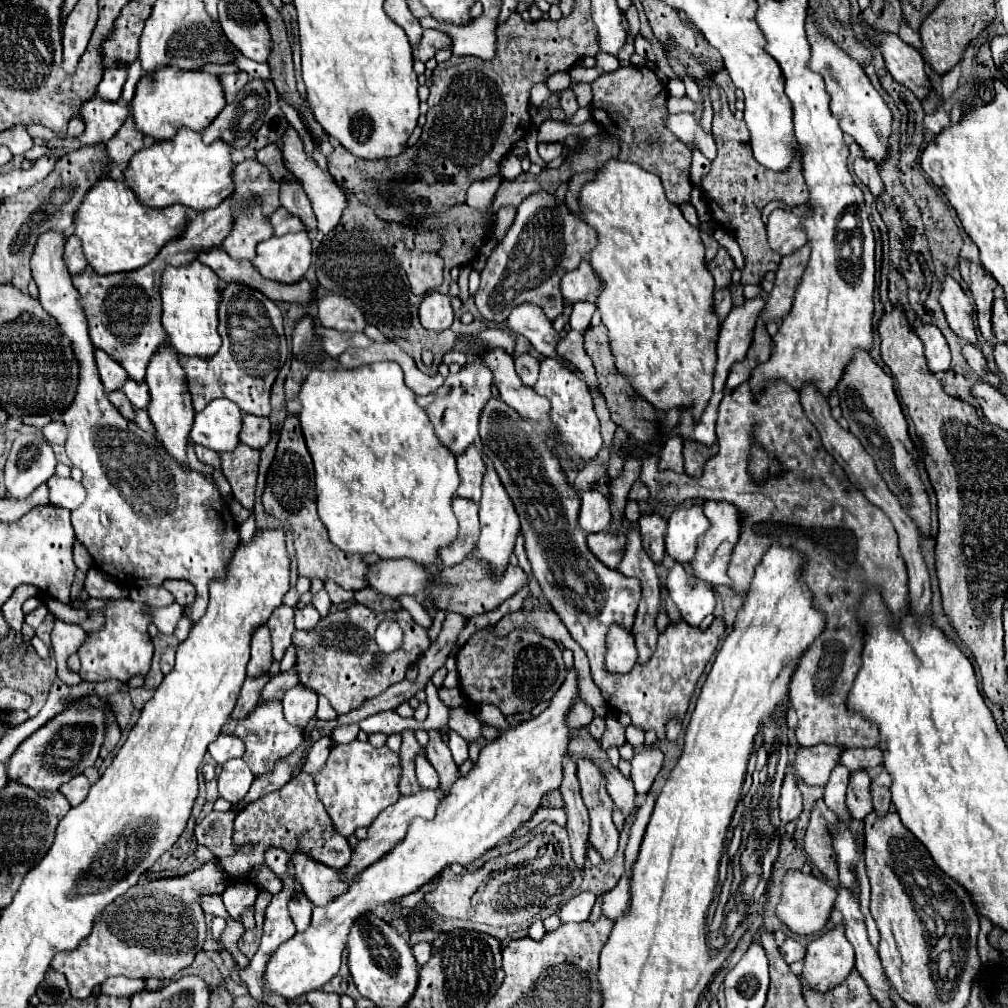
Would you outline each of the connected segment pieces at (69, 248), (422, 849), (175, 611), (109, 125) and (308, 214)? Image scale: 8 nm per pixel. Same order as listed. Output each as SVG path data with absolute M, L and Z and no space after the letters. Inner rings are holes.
M70 235L68 241L66 241L64 261L66 261L70 273L80 273L86 267L86 257L84 257L84 251L82 251L82 243L76 235Z
M572 667L546 711L504 731L498 739L482 747L470 773L458 777L448 795L440 799L432 821L424 821L420 817L412 819L406 837L382 859L366 867L346 893L338 895L324 907L314 907L308 929L282 943L282 947L272 955L266 967L266 989L280 993L286 1001L320 989L338 973L350 927L358 917L418 891L454 863L462 867L474 863L500 841L508 839L520 825L530 821L540 807L542 797L558 789L562 783L564 757L568 755L570 743L566 715L576 699L578 673Z
M172 603L168 607L152 607L152 623L158 627L158 631L172 635L178 619L182 615L182 607L178 607L178 603Z
M94 97L84 103L82 115L86 119L86 129L76 139L50 139L46 141L46 147L64 147L66 151L80 149L86 145L98 145L108 143L114 133L122 127L122 123L128 117L128 107L120 105L118 101L106 101L100 97ZM72 141L72 143L70 143Z
M286 183L280 185L280 203L282 207L286 207L292 215L298 215L302 219L302 223L310 229L316 231L316 217L314 211L310 207L310 199L304 193L302 185L298 183Z

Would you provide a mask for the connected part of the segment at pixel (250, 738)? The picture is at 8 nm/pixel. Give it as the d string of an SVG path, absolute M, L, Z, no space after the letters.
M270 701L270 703L260 703L246 719L236 719L236 721L228 721L222 727L222 733L228 735L236 735L244 741L246 745L246 753L244 753L244 761L248 763L250 771L258 777L264 775L266 771L272 771L274 763L278 759L284 759L286 755L290 755L290 751L294 751L298 747L298 743L304 741L304 733L298 731L298 727L290 727L282 715L282 703L280 701Z

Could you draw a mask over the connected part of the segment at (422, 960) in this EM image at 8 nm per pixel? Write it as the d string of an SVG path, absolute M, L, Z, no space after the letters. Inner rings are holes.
M418 943L418 945L414 945L412 953L414 953L414 957L416 957L416 961L418 961L420 967L426 965L428 959L430 959L430 943Z

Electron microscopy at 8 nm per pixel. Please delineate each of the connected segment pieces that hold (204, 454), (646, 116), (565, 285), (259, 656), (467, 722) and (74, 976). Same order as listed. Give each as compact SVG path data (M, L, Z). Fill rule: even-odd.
M196 445L196 455L198 455L198 459L200 459L202 463L212 465L212 467L220 467L220 457L218 457L216 451L210 451L210 449L202 447L202 445Z
M646 65L620 67L614 73L604 73L592 83L592 119L614 135L620 143L620 153L616 159L636 163L642 169L658 175L664 183L666 197L670 203L682 205L690 203L690 149L666 127L668 119L668 89L656 77L656 73ZM604 111L604 115L602 115Z
M582 261L578 269L566 273L560 283L562 295L568 303L576 303L576 301L596 303L596 299L600 295L600 287L602 287L602 283L588 261Z
M266 625L258 627L256 633L252 635L252 657L246 667L248 677L262 677L268 673L272 665L272 655L270 655L270 631Z
M450 707L450 721L448 727L454 729L458 735L462 735L468 743L476 741L476 743L486 743L480 735L480 727L482 723L474 717L474 713L468 713L464 707Z
M212 859L186 877L140 881L94 919L92 933L82 939L74 951L60 951L54 955L50 967L66 975L72 997L80 1001L92 995L94 985L102 985L114 975L132 979L172 979L194 961L204 945L206 921L200 897L222 895L228 883L230 879L222 871L218 859Z

